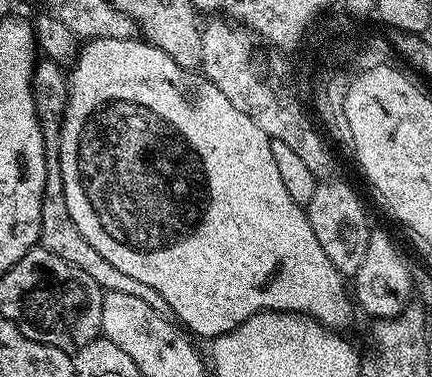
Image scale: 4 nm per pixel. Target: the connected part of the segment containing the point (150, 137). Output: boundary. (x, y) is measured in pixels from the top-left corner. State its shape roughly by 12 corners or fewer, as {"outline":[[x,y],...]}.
{"outline":[[95,37],[58,139],[76,231],[195,338],[346,331],[267,133]]}

